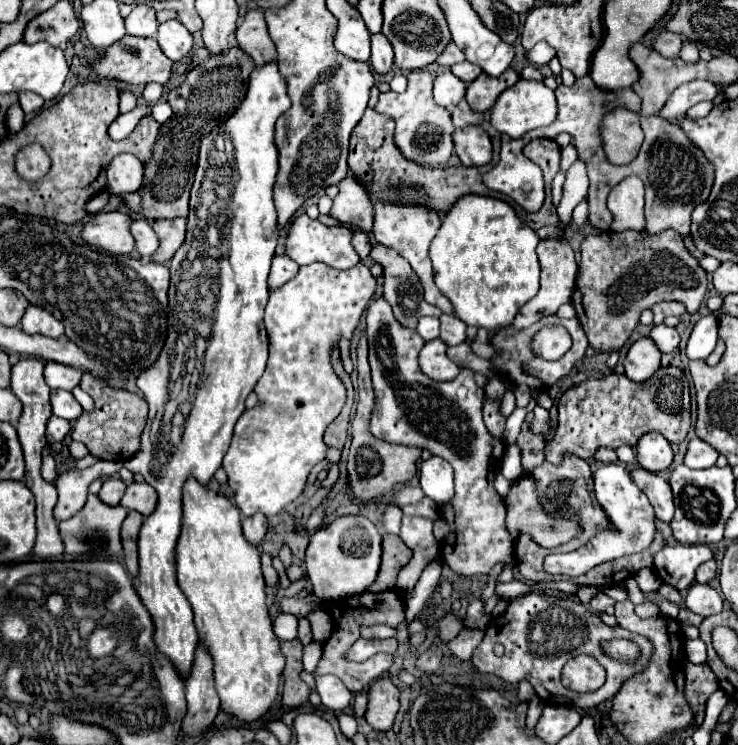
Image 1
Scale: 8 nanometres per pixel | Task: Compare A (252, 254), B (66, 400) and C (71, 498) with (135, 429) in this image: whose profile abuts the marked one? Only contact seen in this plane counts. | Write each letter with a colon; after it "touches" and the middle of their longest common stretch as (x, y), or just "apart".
A: touches (142, 431)
B: touches (78, 416)
C: touches (110, 460)

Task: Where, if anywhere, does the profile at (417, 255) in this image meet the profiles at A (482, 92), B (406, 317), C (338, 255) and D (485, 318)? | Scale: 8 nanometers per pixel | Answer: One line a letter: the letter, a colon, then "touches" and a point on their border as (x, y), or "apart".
A: apart
B: touches (415, 272)
C: apart
D: touches (433, 273)

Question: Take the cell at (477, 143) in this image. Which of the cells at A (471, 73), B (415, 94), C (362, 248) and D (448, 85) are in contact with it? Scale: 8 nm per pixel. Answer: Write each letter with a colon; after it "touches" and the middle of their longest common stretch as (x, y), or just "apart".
A: apart
B: touches (452, 139)
C: apart
D: apart

